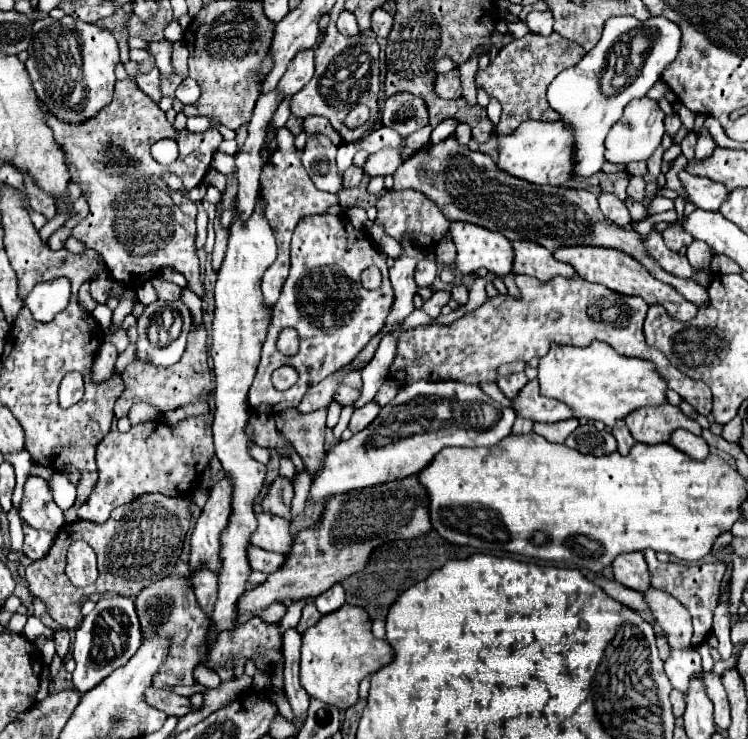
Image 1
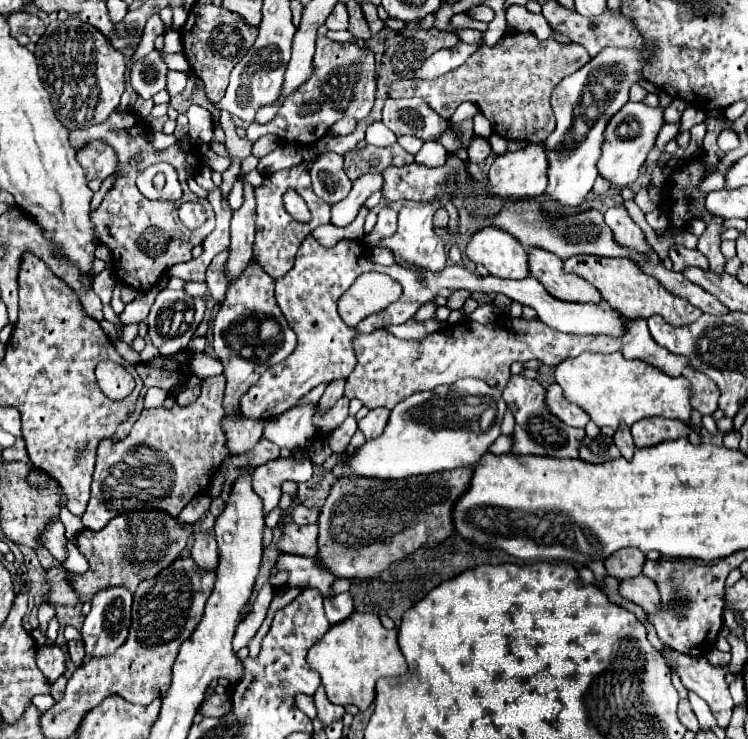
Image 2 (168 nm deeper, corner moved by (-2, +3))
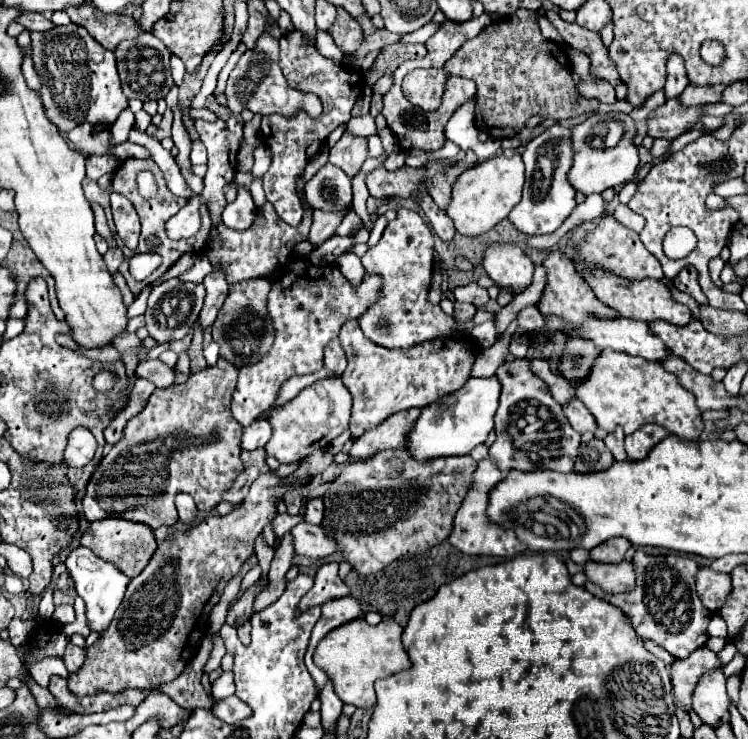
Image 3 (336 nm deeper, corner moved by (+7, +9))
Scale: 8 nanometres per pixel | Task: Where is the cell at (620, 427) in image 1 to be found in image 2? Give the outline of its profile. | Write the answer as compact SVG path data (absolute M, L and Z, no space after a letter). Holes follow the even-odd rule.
M621 423L621 427L619 427L619 429L615 431L615 435L613 435L613 441L615 441L615 445L619 447L619 451L621 451L621 455L623 455L625 459L631 459L631 457L633 457L635 443L633 443L633 437L631 437L631 431L629 431L627 425Z

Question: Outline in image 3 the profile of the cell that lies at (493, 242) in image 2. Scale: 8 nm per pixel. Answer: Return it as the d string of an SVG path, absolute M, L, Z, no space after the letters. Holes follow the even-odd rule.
M492 243L486 247L482 263L488 277L504 289L522 293L532 285L534 263L518 245Z

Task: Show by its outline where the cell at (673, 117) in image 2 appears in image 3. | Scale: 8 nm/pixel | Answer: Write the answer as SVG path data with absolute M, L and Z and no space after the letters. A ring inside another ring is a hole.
M672 55L666 63L666 99L680 95L686 87L688 87L688 77L686 77L686 67L684 67L684 59L680 55Z

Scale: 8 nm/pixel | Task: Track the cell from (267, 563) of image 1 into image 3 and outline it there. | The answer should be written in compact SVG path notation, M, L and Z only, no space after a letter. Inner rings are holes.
M326 563L318 569L318 577L312 589L301 599L297 614L305 612L312 606L320 607L330 599L340 599L348 595L350 595L350 589L338 577L338 563Z

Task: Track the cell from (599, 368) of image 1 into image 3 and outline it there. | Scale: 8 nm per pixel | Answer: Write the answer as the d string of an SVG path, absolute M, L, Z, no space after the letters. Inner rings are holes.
M604 349L588 379L574 389L576 397L588 405L590 413L596 417L598 427L606 429L608 433L620 425L626 435L632 435L642 425L656 423L684 441L698 441L700 433L704 431L702 411L696 407L694 395L686 391L678 383L676 375L668 373L660 363L652 363L642 357Z

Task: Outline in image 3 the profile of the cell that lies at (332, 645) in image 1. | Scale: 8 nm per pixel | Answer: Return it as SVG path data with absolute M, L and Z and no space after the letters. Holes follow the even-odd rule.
M364 619L340 625L340 629L334 629L320 641L314 653L314 661L326 671L326 675L336 687L338 697L344 703L352 703L356 707L366 709L374 707L376 705L374 683L398 671L406 671L410 667L408 653L402 649L402 631L404 629L396 621L388 619L374 627L368 625Z

